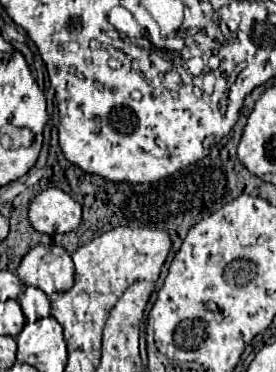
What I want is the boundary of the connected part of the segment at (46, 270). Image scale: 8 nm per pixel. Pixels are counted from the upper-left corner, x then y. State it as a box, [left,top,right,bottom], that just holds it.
[17,244,75,296]

